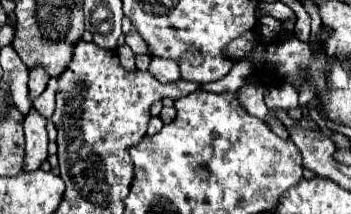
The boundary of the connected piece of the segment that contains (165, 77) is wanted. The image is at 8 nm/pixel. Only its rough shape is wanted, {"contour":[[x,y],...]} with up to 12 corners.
{"contour":[[152,57],[148,71],[160,83],[180,79],[178,63]]}

